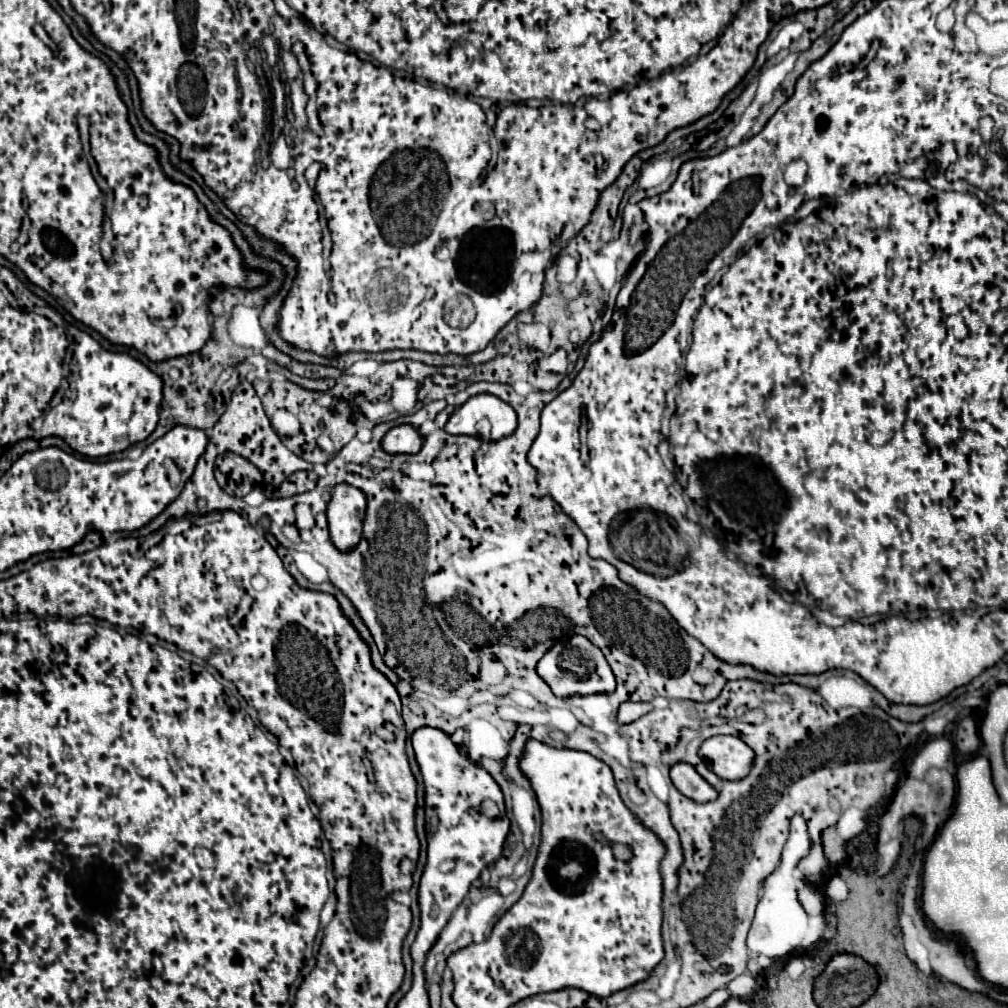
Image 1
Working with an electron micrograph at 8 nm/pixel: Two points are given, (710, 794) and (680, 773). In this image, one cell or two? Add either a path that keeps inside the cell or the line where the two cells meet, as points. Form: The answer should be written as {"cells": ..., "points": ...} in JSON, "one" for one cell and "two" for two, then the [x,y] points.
{"cells":"one","points":[[696,781]]}

